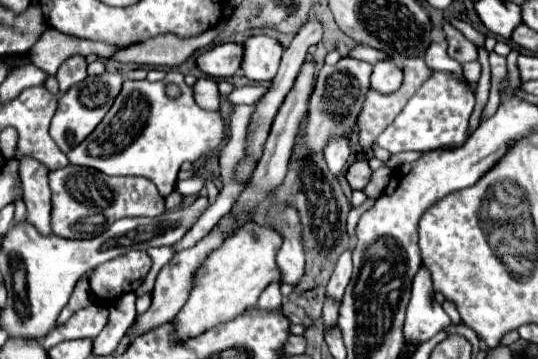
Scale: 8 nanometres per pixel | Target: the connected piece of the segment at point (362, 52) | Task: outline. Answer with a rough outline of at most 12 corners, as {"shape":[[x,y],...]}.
{"shape":[[356,45],[350,51],[350,57],[374,63],[384,59],[382,51],[368,47]]}

